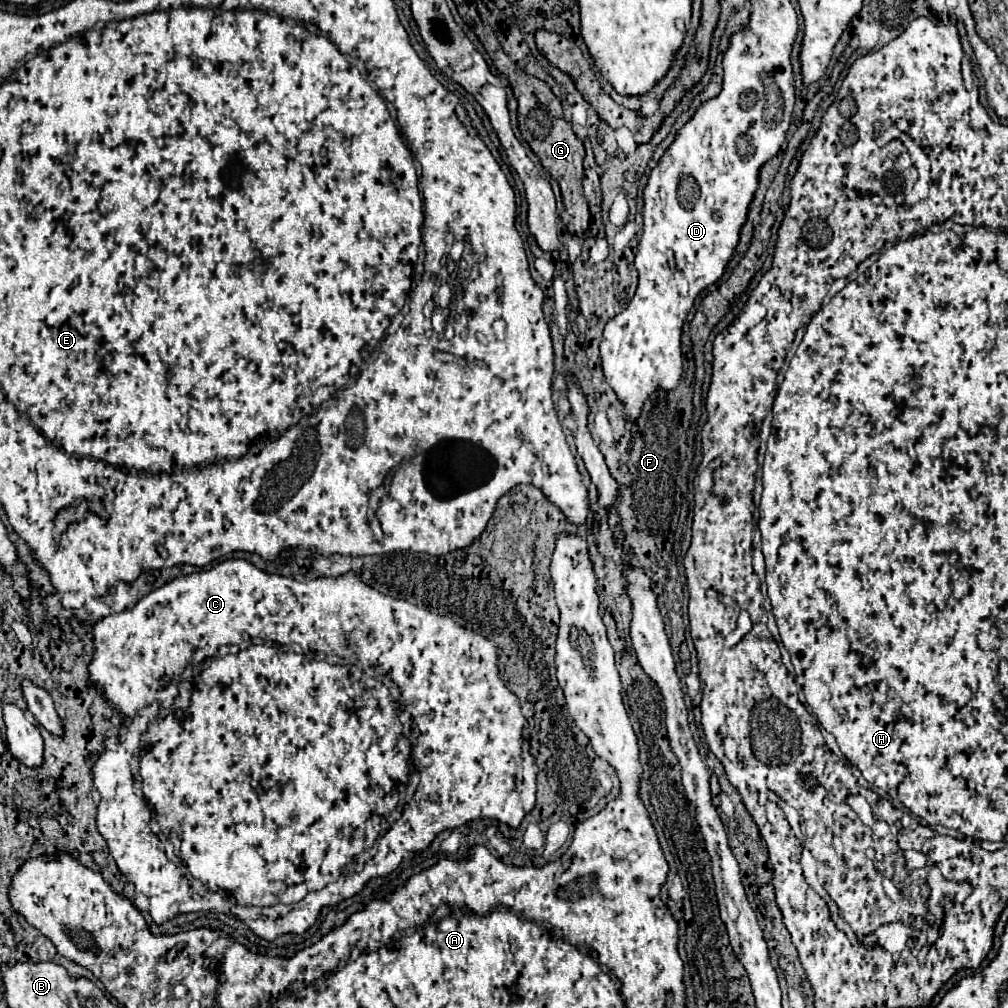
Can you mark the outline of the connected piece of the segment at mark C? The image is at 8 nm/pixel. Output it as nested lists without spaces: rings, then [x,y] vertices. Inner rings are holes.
[[[224,560],[224,562],[216,564],[212,570],[198,572],[198,574],[188,574],[188,576],[178,576],[178,578],[174,578],[174,580],[166,582],[164,586],[160,586],[160,588],[156,588],[156,590],[148,592],[148,594],[146,594],[146,596],[144,596],[144,598],[142,598],[142,600],[140,600],[134,608],[130,608],[130,610],[126,610],[126,612],[122,612],[122,614],[116,614],[116,616],[106,616],[106,618],[98,620],[98,622],[94,624],[94,628],[92,628],[92,634],[94,634],[94,656],[92,656],[90,664],[88,664],[90,686],[92,686],[92,688],[96,688],[96,690],[104,696],[104,700],[112,706],[112,710],[116,710],[116,712],[120,714],[120,718],[122,718],[122,726],[120,726],[120,732],[118,732],[118,748],[116,748],[116,750],[104,750],[104,752],[98,756],[98,760],[96,760],[96,764],[92,766],[92,770],[90,770],[90,774],[92,774],[92,784],[94,784],[94,788],[96,788],[96,790],[100,792],[100,796],[102,796],[100,806],[98,806],[96,824],[98,824],[98,832],[102,834],[102,838],[104,838],[104,840],[106,840],[106,844],[108,844],[108,850],[110,850],[110,854],[112,854],[114,862],[118,864],[118,870],[120,870],[122,874],[126,874],[126,878],[134,884],[134,888],[136,888],[138,892],[142,892],[142,894],[150,900],[150,916],[152,916],[152,920],[154,920],[156,924],[164,924],[164,922],[168,922],[168,920],[176,918],[178,914],[186,914],[186,912],[214,912],[214,908],[216,908],[216,910],[222,910],[222,908],[224,908],[222,912],[236,912],[236,916],[238,916],[240,920],[244,920],[244,922],[248,924],[248,928],[250,928],[256,936],[260,936],[260,938],[264,938],[264,940],[268,940],[268,942],[276,940],[276,938],[278,938],[278,936],[282,936],[282,934],[304,934],[310,926],[314,926],[314,922],[318,920],[320,910],[322,910],[324,906],[332,906],[332,904],[338,904],[338,902],[346,900],[346,898],[352,898],[354,894],[358,894],[358,892],[366,886],[366,882],[368,882],[370,878],[378,878],[378,876],[388,876],[388,874],[392,874],[392,872],[394,872],[394,870],[396,870],[396,868],[398,868],[404,860],[412,858],[412,856],[414,856],[416,852],[420,852],[420,850],[426,850],[426,848],[432,844],[432,840],[434,840],[440,832],[444,832],[444,830],[452,830],[452,828],[458,828],[458,826],[462,826],[462,824],[466,824],[466,822],[470,822],[470,820],[480,820],[480,818],[496,818],[498,822],[504,822],[508,828],[518,828],[518,826],[520,826],[520,822],[522,822],[522,818],[524,818],[524,816],[526,816],[526,814],[528,814],[528,812],[536,806],[536,776],[538,776],[538,766],[536,766],[534,756],[530,754],[530,726],[528,726],[528,720],[524,718],[524,714],[522,714],[522,710],[520,710],[520,700],[518,700],[518,696],[516,696],[510,688],[506,688],[506,684],[504,684],[504,680],[502,680],[502,676],[500,676],[500,670],[498,670],[498,650],[496,650],[496,644],[494,644],[492,640],[488,640],[486,636],[482,636],[482,634],[474,632],[472,628],[466,628],[466,626],[462,626],[462,624],[454,622],[450,616],[440,616],[440,614],[430,612],[428,608],[418,608],[418,606],[414,606],[414,604],[410,604],[410,602],[406,602],[406,600],[398,600],[398,598],[392,598],[392,596],[380,594],[380,592],[378,592],[378,590],[374,590],[370,584],[362,582],[362,580],[360,580],[354,572],[346,572],[346,574],[338,576],[338,578],[316,578],[316,580],[310,580],[310,582],[298,582],[298,580],[294,580],[294,578],[286,578],[286,576],[278,576],[278,574],[268,574],[268,572],[262,572],[262,570],[258,570],[254,564],[250,564],[248,560]],[[246,638],[274,640],[276,644],[300,644],[304,653],[312,651],[322,653],[326,656],[338,656],[341,659],[346,660],[346,663],[351,664],[352,666],[348,666],[348,664],[330,664],[330,662],[326,662],[326,660],[308,660],[306,656],[296,654],[296,652],[288,652],[286,648],[280,648],[280,646],[252,646],[252,648],[244,648],[244,650],[240,650],[238,654],[228,654],[228,656],[224,656],[224,658],[216,658],[216,660],[214,660],[208,668],[202,668],[202,670],[200,670],[200,672],[196,672],[190,680],[182,680],[182,682],[178,682],[178,684],[176,684],[176,686],[178,686],[178,696],[174,698],[172,706],[170,706],[170,708],[162,708],[162,710],[160,710],[160,714],[158,714],[152,722],[148,722],[148,728],[146,728],[148,708],[154,704],[154,700],[158,700],[158,696],[166,696],[166,694],[170,696],[170,688],[166,688],[166,676],[178,676],[178,672],[182,672],[182,668],[186,668],[188,664],[198,664],[198,662],[202,662],[204,658],[218,654],[218,648],[220,648],[220,646],[224,646],[224,644],[242,644]],[[384,672],[388,672],[388,674],[392,676],[392,680],[398,684],[398,688],[402,690],[402,708],[406,708],[406,710],[412,714],[412,720],[414,720],[414,724],[416,724],[416,726],[418,726],[418,730],[420,730],[420,736],[418,736],[418,742],[416,742],[416,746],[414,746],[414,748],[412,748],[412,744],[408,742],[408,738],[404,736],[404,724],[402,724],[402,722],[400,722],[400,718],[398,718],[398,714],[400,714],[400,702],[398,702],[398,700],[394,700],[394,698],[390,696],[388,688],[386,688],[382,682],[378,682],[378,680],[376,680],[376,678],[381,679]],[[142,728],[146,728],[146,732],[140,736],[140,748],[142,748],[144,752],[142,752],[142,756],[140,756],[140,760],[138,760],[138,776],[140,776],[140,780],[142,780],[142,792],[144,792],[146,802],[152,806],[154,818],[156,818],[156,822],[158,822],[158,826],[160,826],[162,836],[164,836],[164,838],[166,838],[166,840],[174,846],[174,852],[176,852],[176,854],[178,854],[178,858],[184,862],[184,866],[186,866],[188,874],[192,874],[192,878],[200,880],[200,882],[202,882],[202,886],[204,886],[208,892],[220,892],[220,890],[224,890],[224,892],[226,892],[226,900],[228,900],[228,902],[236,902],[236,904],[240,904],[240,906],[298,904],[298,902],[302,902],[302,900],[304,900],[310,892],[314,892],[314,894],[310,894],[310,900],[306,900],[306,904],[298,904],[298,908],[292,908],[292,910],[288,910],[288,914],[284,914],[282,918],[274,920],[274,918],[266,918],[266,914],[264,914],[260,908],[230,908],[230,904],[226,904],[226,900],[222,900],[222,896],[200,896],[200,894],[194,894],[194,892],[190,890],[190,886],[188,886],[188,882],[186,882],[184,874],[182,874],[182,872],[174,866],[174,862],[172,862],[172,860],[168,860],[168,858],[166,858],[162,840],[154,840],[154,834],[152,834],[152,832],[150,832],[150,828],[148,828],[148,824],[150,824],[150,808],[146,808],[146,804],[142,804],[142,792],[138,792],[138,784],[134,784],[134,776],[132,776],[132,774],[134,774],[134,756],[138,756],[138,732],[142,732]],[[412,762],[414,762],[416,772],[420,774],[420,782],[418,782],[416,794],[414,794],[414,796],[410,798],[410,802],[404,806],[402,818],[400,818],[398,822],[394,822],[394,824],[392,824],[392,828],[390,828],[390,824],[388,824],[390,814],[392,814],[392,812],[398,808],[398,804],[406,798],[406,788],[410,786]],[[376,842],[378,842],[378,854],[366,862],[364,870],[362,870],[360,874],[350,874],[350,872],[348,872],[344,878],[340,878],[340,876],[344,874],[344,868],[346,868],[346,866],[350,866],[358,854],[362,854],[364,850],[370,850],[372,846],[376,846]]]

